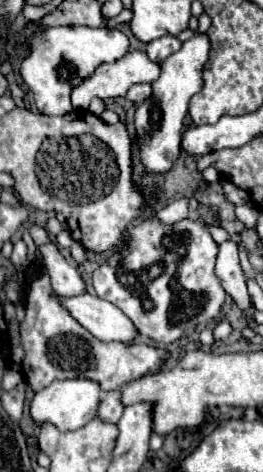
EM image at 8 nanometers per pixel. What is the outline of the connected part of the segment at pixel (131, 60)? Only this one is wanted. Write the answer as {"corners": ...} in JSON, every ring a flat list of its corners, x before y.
{"corners":[[131,50,127,52,121,60,113,62,113,64,101,64,95,74,87,80,83,80,77,88,73,88,71,92,71,104,75,110,87,110,89,102,93,98,101,98,101,100,107,100,107,98,119,98,119,96,125,96,125,92,133,86,133,84,139,84,139,82,155,82,159,78,159,72,161,72,161,66,153,60,149,60,149,56,145,56,143,50]]}

